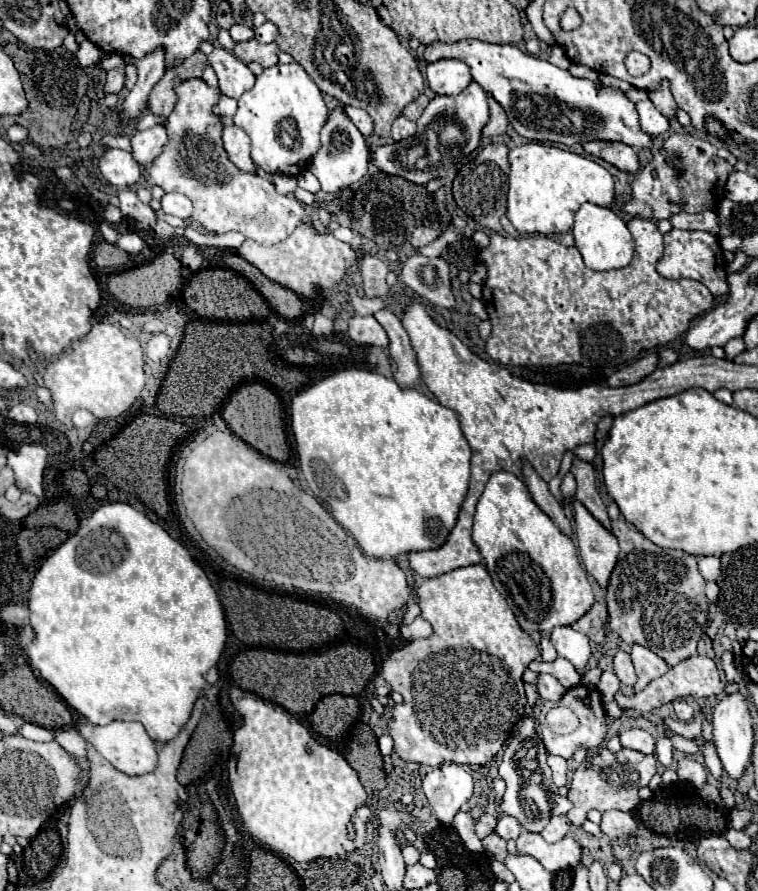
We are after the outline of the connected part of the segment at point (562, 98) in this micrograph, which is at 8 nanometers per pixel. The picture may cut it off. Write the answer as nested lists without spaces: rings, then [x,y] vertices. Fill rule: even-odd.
[[[433,41],[425,47],[427,63],[439,59],[459,59],[471,69],[471,77],[493,95],[507,111],[513,129],[529,141],[553,141],[575,145],[585,141],[623,141],[637,149],[651,149],[651,137],[641,131],[635,105],[623,91],[597,89],[587,79],[577,79],[569,71],[533,57],[515,45],[491,45],[483,41]]]

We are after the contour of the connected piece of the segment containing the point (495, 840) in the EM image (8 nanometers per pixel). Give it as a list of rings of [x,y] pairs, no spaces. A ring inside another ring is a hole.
[[[491,833],[483,839],[483,847],[487,849],[487,853],[491,857],[495,857],[497,861],[503,861],[505,855],[507,855],[507,847],[505,847],[505,841],[497,835],[497,833]]]

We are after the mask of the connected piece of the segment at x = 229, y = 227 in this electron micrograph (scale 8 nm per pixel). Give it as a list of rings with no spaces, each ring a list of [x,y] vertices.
[[[191,79],[191,81],[177,83],[175,91],[179,95],[179,101],[171,117],[167,119],[169,143],[147,171],[151,185],[159,185],[165,191],[177,191],[187,195],[193,201],[193,219],[199,221],[209,233],[219,235],[227,231],[237,231],[257,241],[259,245],[275,245],[285,237],[289,237],[299,223],[311,221],[301,201],[297,201],[291,195],[279,195],[275,191],[275,185],[267,177],[261,177],[257,173],[243,173],[227,159],[227,153],[223,151],[221,145],[221,127],[223,127],[221,119],[211,113],[211,107],[219,101],[217,89],[209,87],[203,79]]]

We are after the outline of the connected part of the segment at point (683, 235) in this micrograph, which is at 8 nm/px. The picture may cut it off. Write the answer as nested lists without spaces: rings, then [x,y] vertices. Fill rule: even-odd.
[[[673,229],[671,233],[665,233],[665,253],[663,257],[657,261],[655,265],[657,273],[661,277],[669,279],[695,279],[701,281],[715,297],[721,297],[729,291],[727,285],[727,277],[725,277],[725,259],[723,259],[723,251],[721,245],[717,241],[715,235],[707,233],[707,231],[681,231],[681,229]],[[717,257],[719,257],[719,267],[717,267]]]

